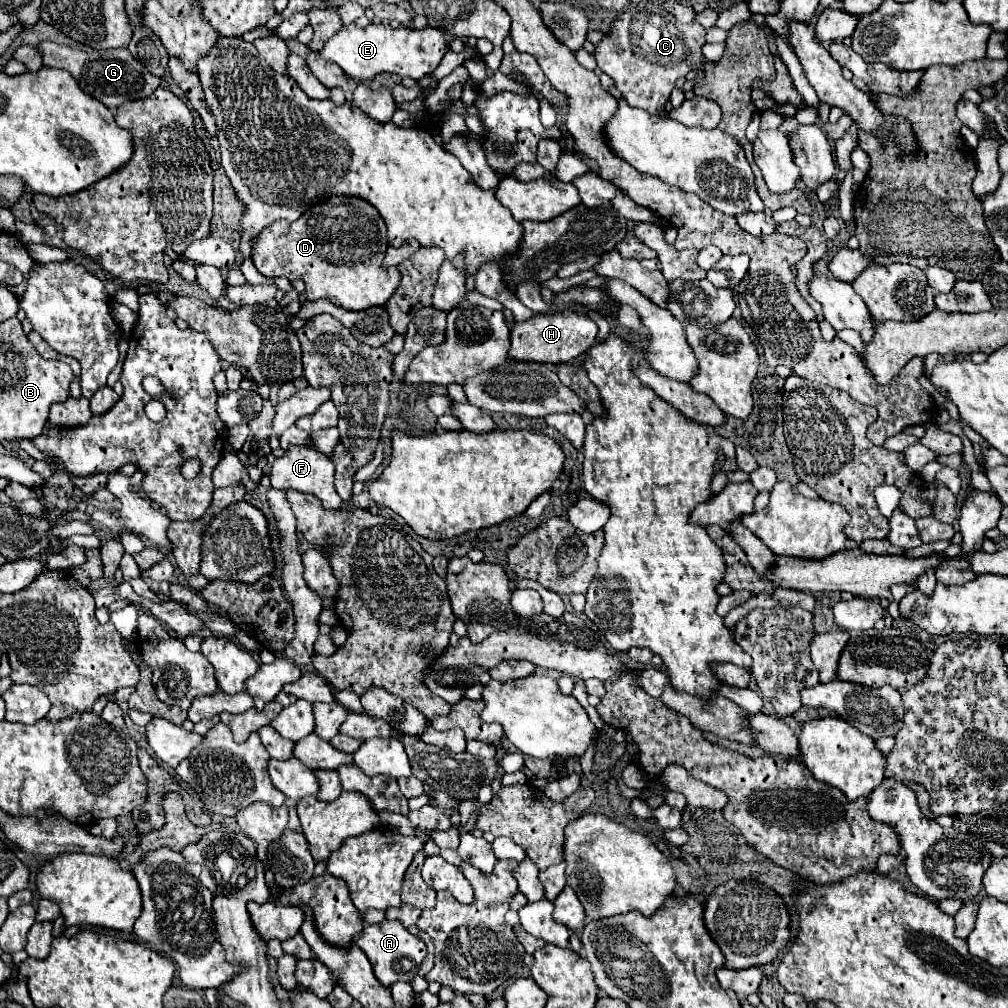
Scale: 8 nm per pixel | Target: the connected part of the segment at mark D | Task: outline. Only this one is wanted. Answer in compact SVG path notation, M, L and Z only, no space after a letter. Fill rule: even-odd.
M332 196L312 206L312 210L306 210L296 222L276 220L272 226L264 228L254 246L252 262L258 268L258 272L268 278L284 276L288 280L294 280L294 278L304 280L306 298L310 302L318 298L326 298L344 310L358 312L358 310L368 310L372 306L384 306L400 284L398 268L382 266L386 248L388 248L386 224L372 204L364 202L362 198Z

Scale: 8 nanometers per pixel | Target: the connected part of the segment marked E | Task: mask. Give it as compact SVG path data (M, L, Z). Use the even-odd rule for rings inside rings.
M356 24L344 26L336 38L328 40L326 46L320 50L320 56L338 64L346 76L358 80L358 82L370 82L376 74L388 72L396 74L400 78L410 76L414 80L424 78L430 74L442 60L442 56L448 52L448 44L444 40L444 34L436 28L424 28L424 30L410 30L404 26L390 28L388 24L370 24L366 28L358 28Z

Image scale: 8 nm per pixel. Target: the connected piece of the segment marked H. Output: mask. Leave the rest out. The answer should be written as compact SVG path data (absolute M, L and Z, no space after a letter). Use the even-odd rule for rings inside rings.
M564 310L556 314L540 314L540 316L532 316L526 322L514 324L512 334L510 334L512 346L508 350L508 356L520 362L564 364L584 354L596 342L596 334L598 334L598 326L594 324L594 320L590 320L582 312Z

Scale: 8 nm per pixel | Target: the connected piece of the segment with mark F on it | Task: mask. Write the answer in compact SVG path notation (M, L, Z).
M290 446L282 458L276 458L270 472L270 482L274 488L282 490L298 490L304 494L314 494L320 498L322 506L328 510L338 510L342 506L342 498L334 490L334 466L328 456L314 448L306 446Z

